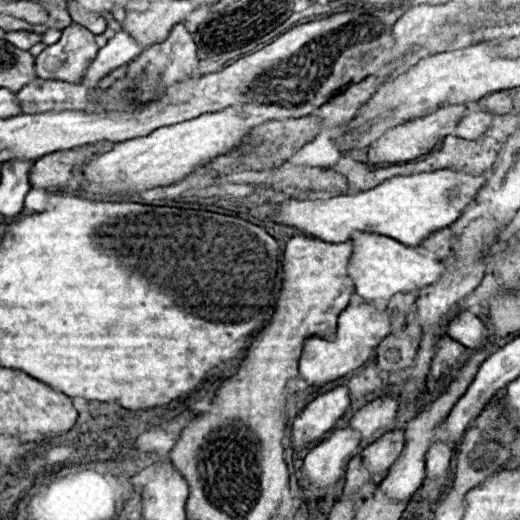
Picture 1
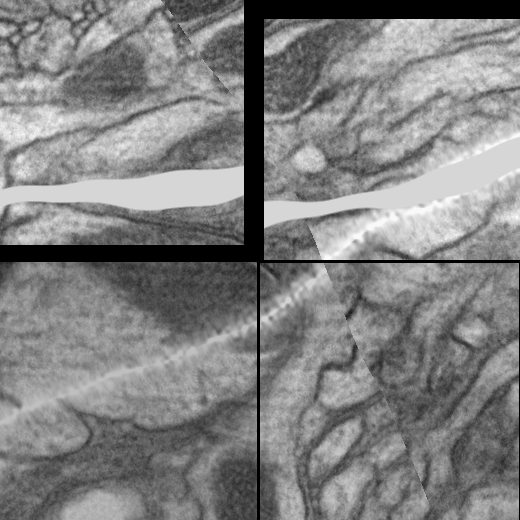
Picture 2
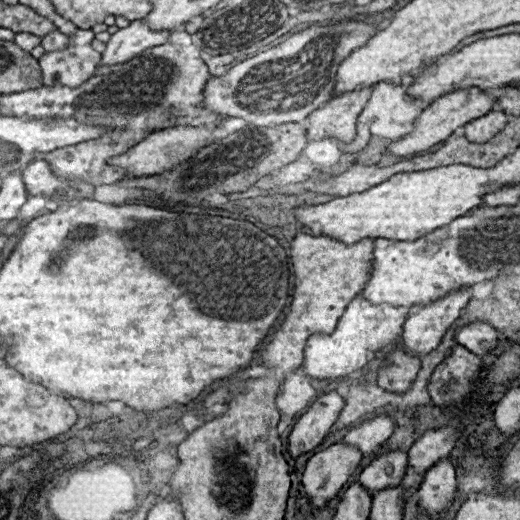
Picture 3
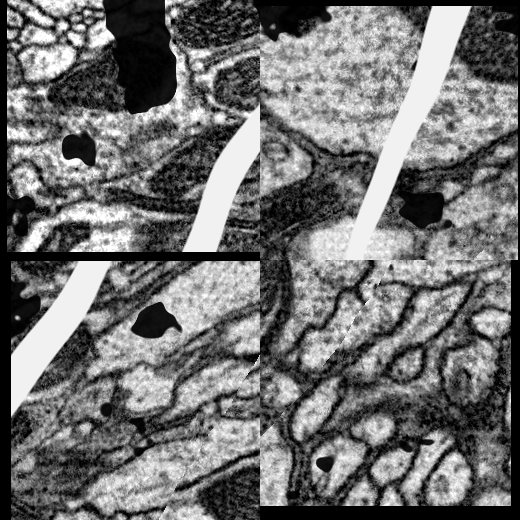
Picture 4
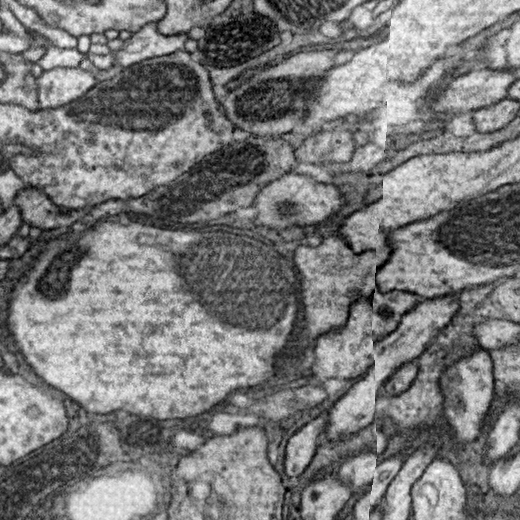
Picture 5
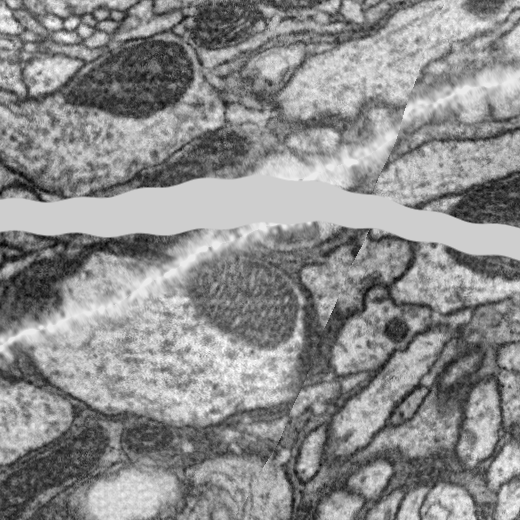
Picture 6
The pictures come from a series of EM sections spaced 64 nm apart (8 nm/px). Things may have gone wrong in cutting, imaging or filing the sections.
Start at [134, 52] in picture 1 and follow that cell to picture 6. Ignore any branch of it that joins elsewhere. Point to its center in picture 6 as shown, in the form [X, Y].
[141, 22]

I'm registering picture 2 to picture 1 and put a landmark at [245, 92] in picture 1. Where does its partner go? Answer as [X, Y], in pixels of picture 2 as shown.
[211, 57]

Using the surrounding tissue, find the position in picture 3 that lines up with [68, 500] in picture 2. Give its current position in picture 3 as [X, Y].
[55, 483]

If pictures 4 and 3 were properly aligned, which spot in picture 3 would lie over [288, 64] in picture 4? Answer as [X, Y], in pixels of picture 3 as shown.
[45, 312]

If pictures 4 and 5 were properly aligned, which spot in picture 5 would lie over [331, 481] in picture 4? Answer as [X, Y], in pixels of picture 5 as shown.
[320, 511]

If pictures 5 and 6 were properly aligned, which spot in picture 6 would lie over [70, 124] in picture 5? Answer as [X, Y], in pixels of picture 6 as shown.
[60, 109]

